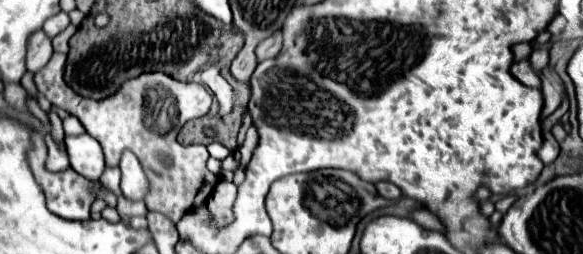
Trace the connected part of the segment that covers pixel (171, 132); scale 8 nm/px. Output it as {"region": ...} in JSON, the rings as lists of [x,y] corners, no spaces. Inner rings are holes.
{"region":[[[53,52],[47,66],[35,72],[35,84],[53,106],[63,108],[65,112],[79,118],[85,130],[101,144],[105,154],[105,166],[117,166],[121,154],[125,150],[131,150],[139,158],[147,180],[151,182],[149,192],[145,196],[145,204],[151,212],[161,212],[169,220],[179,222],[181,216],[193,208],[193,204],[195,208],[199,208],[213,192],[215,184],[219,182],[219,176],[211,174],[205,166],[205,162],[209,160],[207,146],[183,146],[177,142],[177,132],[191,118],[199,118],[209,112],[211,94],[205,90],[205,86],[195,82],[179,82],[167,74],[151,72],[127,80],[123,88],[103,100],[93,100],[75,94],[65,84],[66,61],[65,54]],[[161,156],[169,156],[173,164],[165,166],[161,162]]]}

